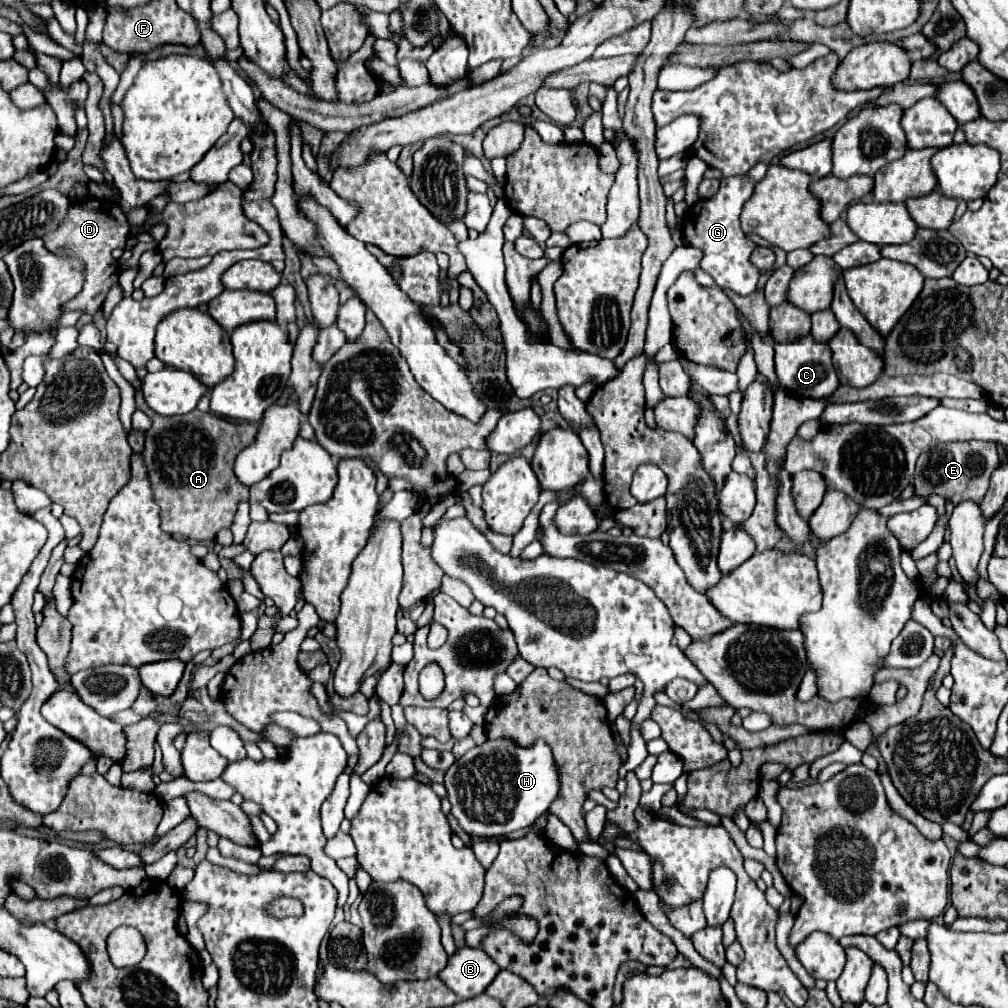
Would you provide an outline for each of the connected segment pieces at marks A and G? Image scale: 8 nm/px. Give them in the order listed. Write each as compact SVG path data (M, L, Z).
M135 391L135 405L153 417L141 455L153 499L161 507L161 529L185 539L209 541L219 529L231 527L239 503L249 499L249 487L241 485L233 471L235 457L255 439L259 423L233 423L197 409L181 417L161 417L145 405L141 391Z
M757 163L753 169L749 169L749 173L741 177L723 177L719 191L711 199L701 201L701 207L699 203L693 205L691 211L687 213L687 221L693 221L695 231L685 231L685 225L683 225L683 233L689 245L699 247L705 253L701 259L701 269L707 271L719 287L727 287L739 295L751 295L757 289L757 281L759 281L759 271L749 261L749 255L755 249L755 243L749 241L741 231L739 215L745 201L751 197L753 187L765 177L767 167L769 167L767 163Z

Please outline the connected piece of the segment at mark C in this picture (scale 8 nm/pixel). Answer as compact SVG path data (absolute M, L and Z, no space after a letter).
M811 335L791 343L775 343L775 373L779 385L789 393L793 393L795 397L823 399L833 395L833 391L837 391L839 387L837 373L831 365L829 347L825 343L815 343Z

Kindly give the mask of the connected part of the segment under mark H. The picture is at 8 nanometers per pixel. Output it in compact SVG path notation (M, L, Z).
M503 737L469 749L445 773L451 813L469 835L507 835L529 827L543 815L559 793L559 769L545 741L537 739L531 747L521 747Z

